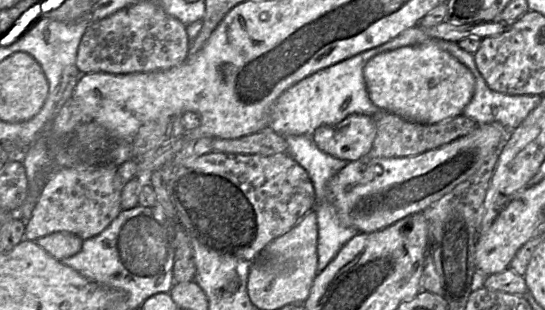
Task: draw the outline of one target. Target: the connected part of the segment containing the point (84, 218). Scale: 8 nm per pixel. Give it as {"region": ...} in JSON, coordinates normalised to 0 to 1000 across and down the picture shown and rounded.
{"region":[[[183,535],[158,548],[108,542],[84,584],[57,697],[46,723],[46,771],[66,777],[99,748],[125,748],[150,774],[180,758],[222,684],[220,623],[228,590],[231,587],[224,587],[222,571],[215,561],[213,535]]]}

